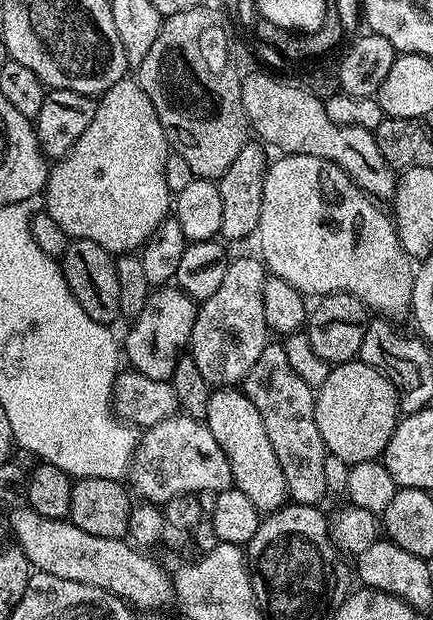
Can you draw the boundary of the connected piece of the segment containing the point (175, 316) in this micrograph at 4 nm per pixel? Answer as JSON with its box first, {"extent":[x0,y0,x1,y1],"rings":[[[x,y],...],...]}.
{"extent":[122,286,198,381],"rings":[[[156,286],[149,291],[146,306],[142,306],[142,314],[131,321],[128,337],[122,340],[122,348],[126,353],[133,369],[146,378],[171,381],[175,367],[182,356],[185,355],[192,339],[196,310],[198,304],[181,288],[175,286]]]}

